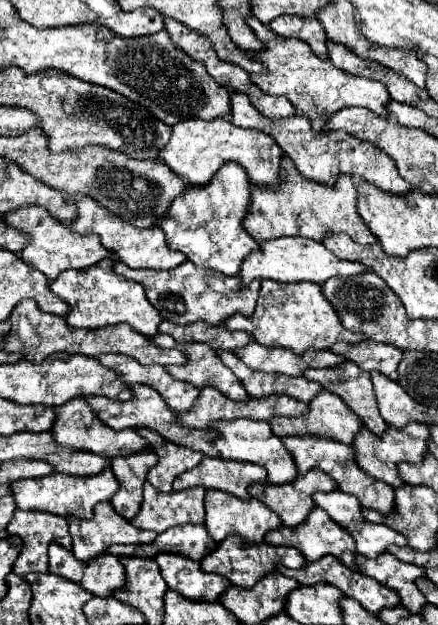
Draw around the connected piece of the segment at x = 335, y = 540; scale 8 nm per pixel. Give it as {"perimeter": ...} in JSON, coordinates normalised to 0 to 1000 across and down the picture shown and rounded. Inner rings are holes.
{"perimeter":[[[715,813],[715,816],[705,819],[705,826],[687,835],[687,842],[674,842],[674,845],[642,842],[642,845],[614,848],[614,851],[600,858],[600,864],[614,867],[614,870],[628,870],[628,874],[637,874],[637,870],[674,874],[674,877],[701,893],[701,899],[719,899],[724,893],[733,893],[733,890],[742,890],[742,886],[756,886],[756,890],[774,893],[792,909],[815,912],[811,896],[806,896],[806,893],[811,893],[811,867],[806,867],[806,861],[801,861],[779,842],[769,842],[769,838],[751,829],[751,822],[737,819],[737,813]]]}

